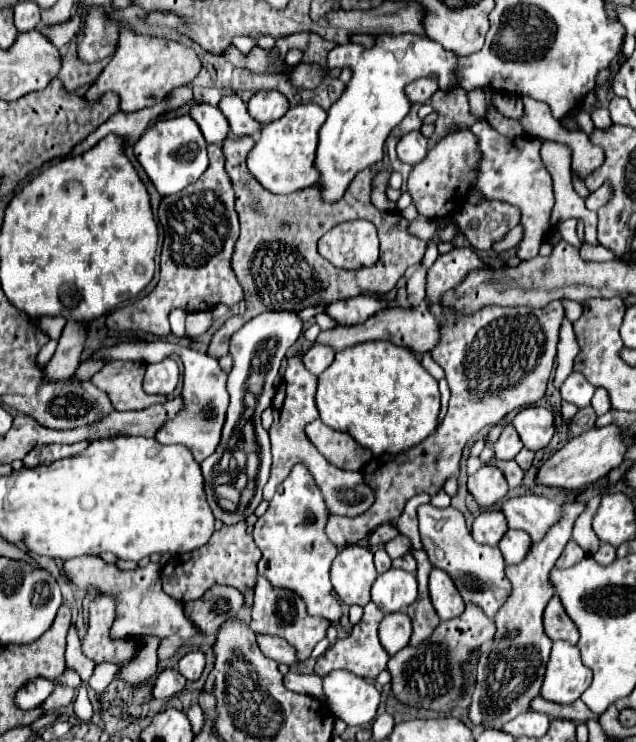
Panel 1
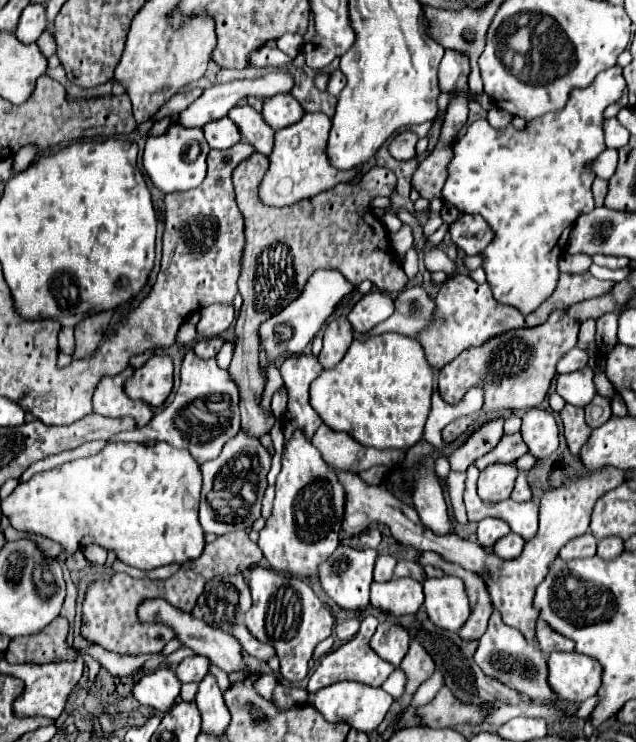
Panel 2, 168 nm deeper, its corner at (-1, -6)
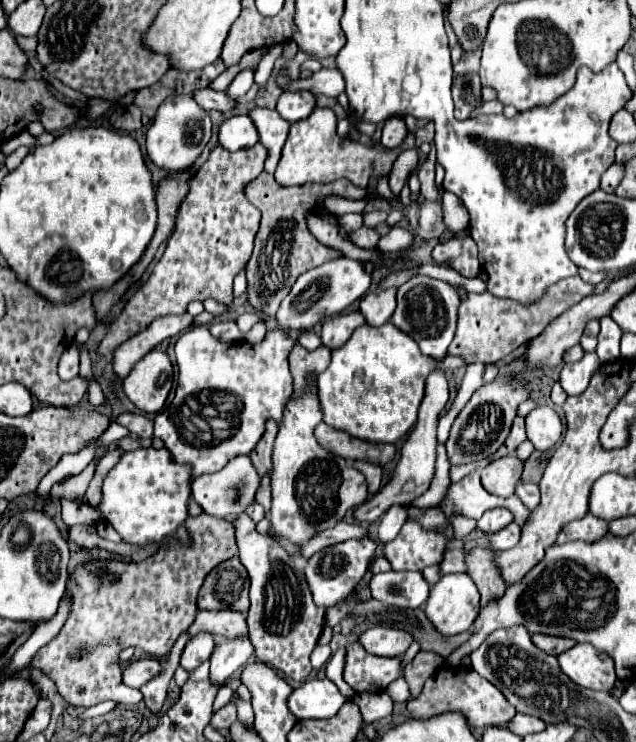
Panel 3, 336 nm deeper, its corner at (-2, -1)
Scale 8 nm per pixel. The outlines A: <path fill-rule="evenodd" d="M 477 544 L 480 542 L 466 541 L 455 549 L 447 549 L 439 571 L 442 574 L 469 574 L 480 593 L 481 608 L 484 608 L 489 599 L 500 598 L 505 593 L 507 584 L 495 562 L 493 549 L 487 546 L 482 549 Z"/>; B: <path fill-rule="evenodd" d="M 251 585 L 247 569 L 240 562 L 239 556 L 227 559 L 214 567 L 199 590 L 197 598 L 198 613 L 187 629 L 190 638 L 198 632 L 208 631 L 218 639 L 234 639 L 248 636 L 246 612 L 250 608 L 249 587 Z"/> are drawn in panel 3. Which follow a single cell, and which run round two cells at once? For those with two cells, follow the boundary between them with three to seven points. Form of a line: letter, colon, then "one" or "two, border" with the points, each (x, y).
A: two, border (460, 546), (466, 551), (464, 561), (467, 572)
B: two, border (199, 610), (235, 609), (245, 613)

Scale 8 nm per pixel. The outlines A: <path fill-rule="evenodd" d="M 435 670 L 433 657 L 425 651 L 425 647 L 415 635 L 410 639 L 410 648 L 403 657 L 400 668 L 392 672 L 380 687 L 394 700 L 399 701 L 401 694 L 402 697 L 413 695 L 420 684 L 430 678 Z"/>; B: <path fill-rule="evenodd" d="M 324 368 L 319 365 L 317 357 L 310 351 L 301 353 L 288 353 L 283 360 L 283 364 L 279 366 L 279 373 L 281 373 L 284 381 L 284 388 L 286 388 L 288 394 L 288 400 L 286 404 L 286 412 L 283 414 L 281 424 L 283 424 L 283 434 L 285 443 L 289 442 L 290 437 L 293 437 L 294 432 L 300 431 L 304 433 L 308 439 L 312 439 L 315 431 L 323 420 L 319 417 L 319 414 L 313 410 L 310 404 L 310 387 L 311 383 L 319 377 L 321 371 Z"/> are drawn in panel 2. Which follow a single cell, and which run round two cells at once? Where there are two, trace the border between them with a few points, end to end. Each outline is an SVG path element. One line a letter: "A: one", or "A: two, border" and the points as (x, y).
A: two, border (400, 667), (405, 677), (405, 695)
B: one

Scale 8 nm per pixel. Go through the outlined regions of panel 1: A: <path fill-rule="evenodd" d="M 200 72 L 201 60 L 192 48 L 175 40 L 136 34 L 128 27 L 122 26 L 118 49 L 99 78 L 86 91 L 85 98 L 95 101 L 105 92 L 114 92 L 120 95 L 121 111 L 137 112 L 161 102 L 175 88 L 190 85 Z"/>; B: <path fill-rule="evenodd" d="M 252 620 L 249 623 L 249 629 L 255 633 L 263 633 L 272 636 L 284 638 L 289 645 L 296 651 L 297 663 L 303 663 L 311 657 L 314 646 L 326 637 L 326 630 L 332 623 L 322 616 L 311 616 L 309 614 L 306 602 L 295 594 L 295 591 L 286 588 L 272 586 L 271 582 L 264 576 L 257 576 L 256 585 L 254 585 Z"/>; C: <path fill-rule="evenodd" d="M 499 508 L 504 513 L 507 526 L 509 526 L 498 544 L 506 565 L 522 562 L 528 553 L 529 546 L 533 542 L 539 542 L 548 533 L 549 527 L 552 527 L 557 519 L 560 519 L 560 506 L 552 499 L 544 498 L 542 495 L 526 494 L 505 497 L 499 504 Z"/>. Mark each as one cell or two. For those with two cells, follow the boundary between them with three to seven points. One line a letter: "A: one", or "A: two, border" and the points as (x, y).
A: one
B: one
C: two, border (509, 529), (521, 529), (533, 541)

